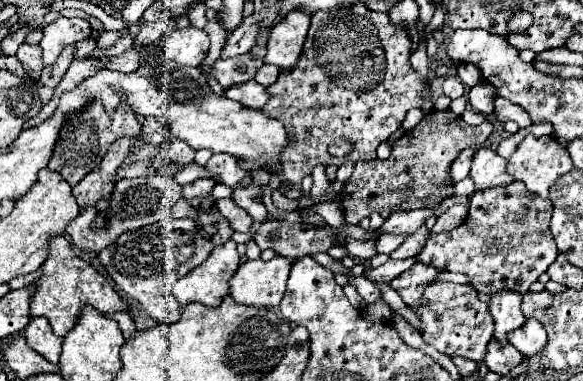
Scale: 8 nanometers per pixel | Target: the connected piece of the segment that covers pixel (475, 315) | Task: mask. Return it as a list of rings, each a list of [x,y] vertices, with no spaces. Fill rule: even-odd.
[[[431,283],[425,289],[425,299],[427,303],[423,303],[423,307],[415,307],[413,311],[419,317],[419,333],[423,335],[425,343],[433,345],[437,351],[449,355],[449,357],[465,357],[471,361],[481,363],[487,355],[487,345],[493,337],[493,323],[491,323],[491,315],[487,311],[487,303],[479,301],[477,297],[479,293],[475,291],[475,287],[471,285],[457,285],[457,283]]]

